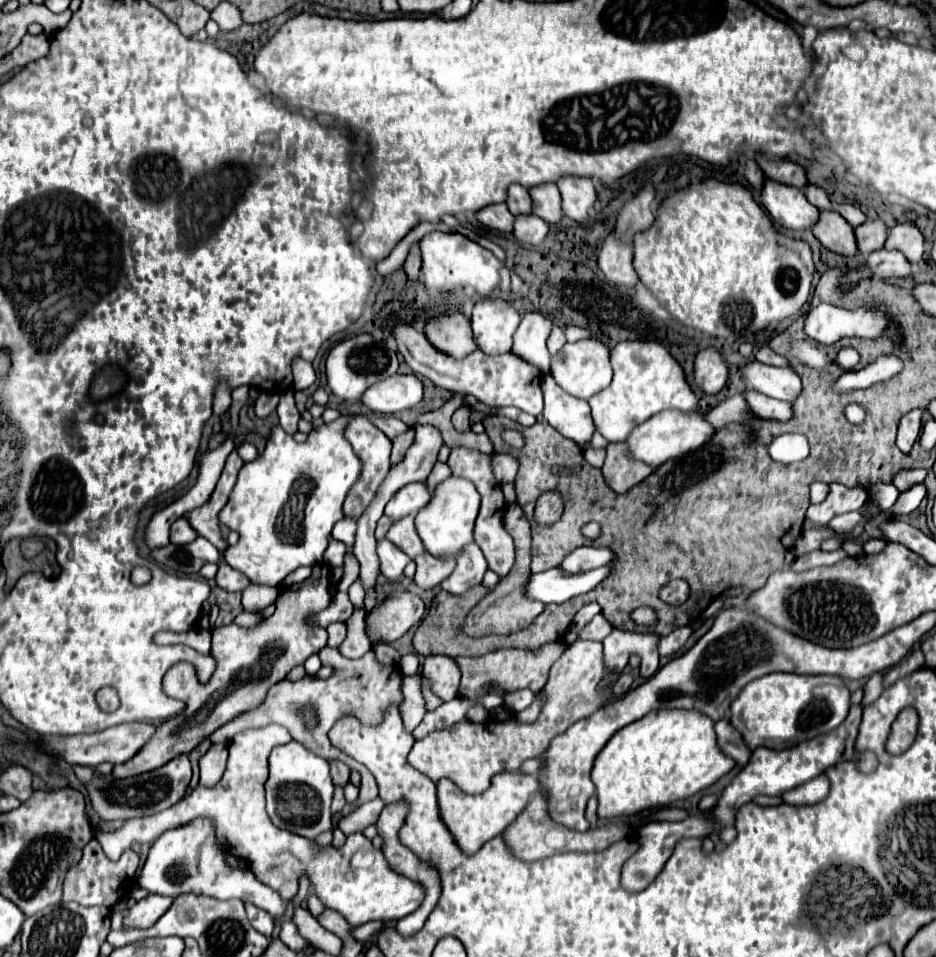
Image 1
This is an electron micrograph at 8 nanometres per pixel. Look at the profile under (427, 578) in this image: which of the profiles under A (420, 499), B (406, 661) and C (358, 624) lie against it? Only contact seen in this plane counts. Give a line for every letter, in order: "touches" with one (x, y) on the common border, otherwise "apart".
A: apart
B: apart
C: apart

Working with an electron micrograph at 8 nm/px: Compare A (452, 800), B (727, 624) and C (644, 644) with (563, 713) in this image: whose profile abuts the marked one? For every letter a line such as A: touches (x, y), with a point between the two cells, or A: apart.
A: touches (482, 791)
B: touches (566, 731)
C: touches (602, 652)

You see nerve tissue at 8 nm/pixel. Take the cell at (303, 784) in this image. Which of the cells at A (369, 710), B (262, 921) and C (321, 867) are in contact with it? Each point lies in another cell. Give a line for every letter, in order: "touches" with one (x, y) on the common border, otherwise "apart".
A: touches (310, 749)
B: apart
C: touches (264, 797)

